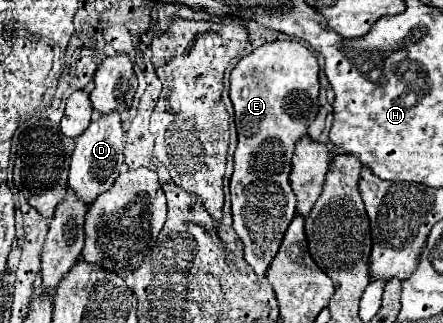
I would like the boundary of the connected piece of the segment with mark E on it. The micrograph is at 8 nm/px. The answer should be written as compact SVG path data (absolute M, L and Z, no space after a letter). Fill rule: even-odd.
M270 42L248 56L238 60L230 74L230 100L236 112L236 130L238 130L238 148L234 152L234 172L230 178L230 200L232 200L232 216L234 216L234 230L244 244L244 260L252 268L258 278L264 278L272 258L278 254L282 244L284 232L296 214L296 194L290 186L290 166L292 154L296 150L296 142L308 134L310 120L316 118L320 110L318 102L318 60L312 50L308 50L300 42ZM246 178L256 178L244 184Z

